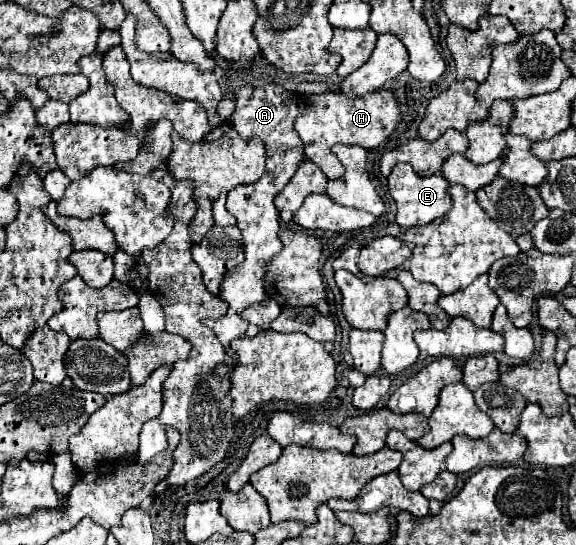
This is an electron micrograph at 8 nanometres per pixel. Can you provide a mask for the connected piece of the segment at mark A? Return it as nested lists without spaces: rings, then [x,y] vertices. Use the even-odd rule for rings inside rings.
[[[264,84],[264,86],[238,86],[234,94],[236,94],[236,110],[230,122],[244,138],[264,140],[266,172],[258,182],[238,186],[228,192],[226,208],[232,216],[236,216],[236,226],[242,230],[246,260],[242,266],[228,272],[221,286],[219,297],[228,303],[226,318],[204,322],[214,330],[216,338],[222,340],[224,346],[230,346],[232,340],[242,338],[242,334],[248,328],[248,322],[240,318],[240,310],[250,306],[252,302],[260,302],[266,298],[262,274],[266,272],[266,262],[270,262],[270,258],[278,254],[278,250],[282,250],[282,242],[278,238],[280,214],[278,208],[274,206],[274,198],[290,182],[290,178],[304,160],[304,146],[302,140],[298,138],[298,132],[294,130],[294,118],[298,116],[298,96],[294,92],[286,90],[280,84]]]

